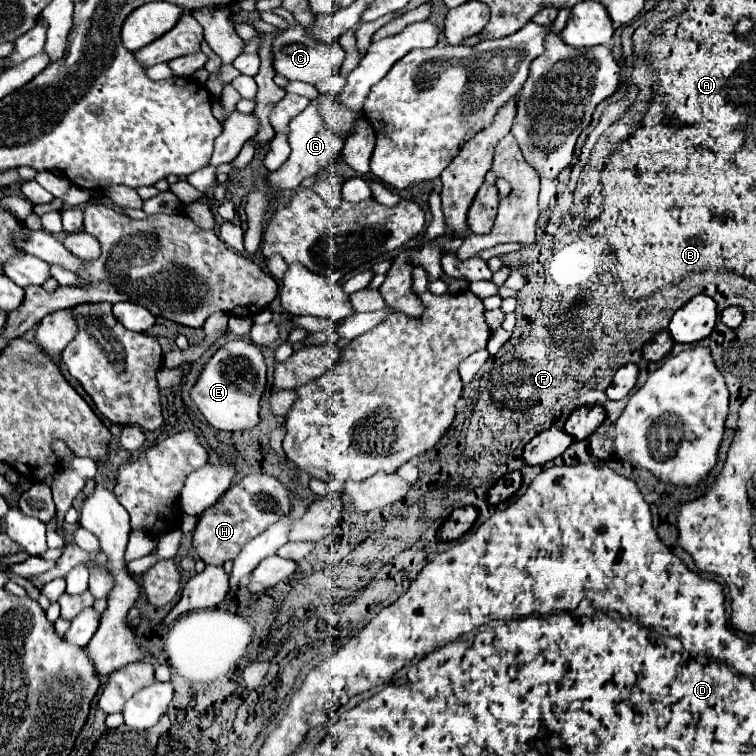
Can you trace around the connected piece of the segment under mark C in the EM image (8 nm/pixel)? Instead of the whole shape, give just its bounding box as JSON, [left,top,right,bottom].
[272,8,346,84]

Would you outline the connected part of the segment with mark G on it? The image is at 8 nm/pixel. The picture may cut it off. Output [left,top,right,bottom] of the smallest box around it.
[268,100,344,190]

